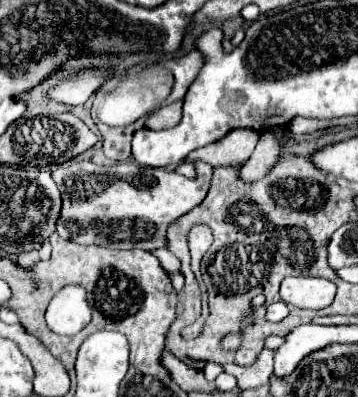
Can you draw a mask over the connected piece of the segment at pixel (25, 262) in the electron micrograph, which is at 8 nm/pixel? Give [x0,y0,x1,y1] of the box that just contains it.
[16,250,40,270]

